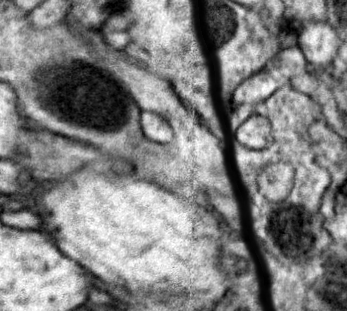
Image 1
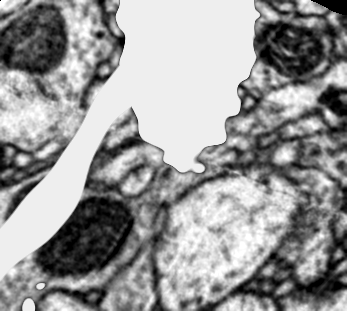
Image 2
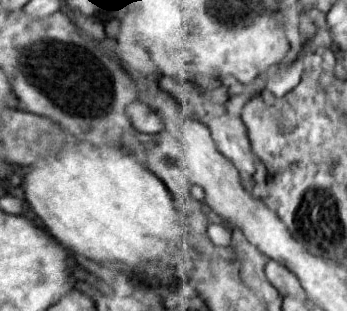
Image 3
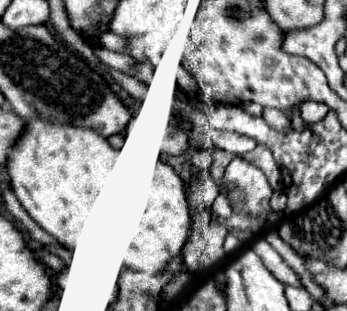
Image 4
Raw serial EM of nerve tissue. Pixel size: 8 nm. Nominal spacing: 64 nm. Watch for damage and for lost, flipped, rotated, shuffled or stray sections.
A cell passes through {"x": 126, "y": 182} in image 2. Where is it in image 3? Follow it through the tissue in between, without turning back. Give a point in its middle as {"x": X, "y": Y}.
{"x": 145, "y": 119}

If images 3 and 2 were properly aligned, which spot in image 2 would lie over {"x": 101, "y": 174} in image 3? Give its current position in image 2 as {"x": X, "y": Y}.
{"x": 177, "y": 238}

